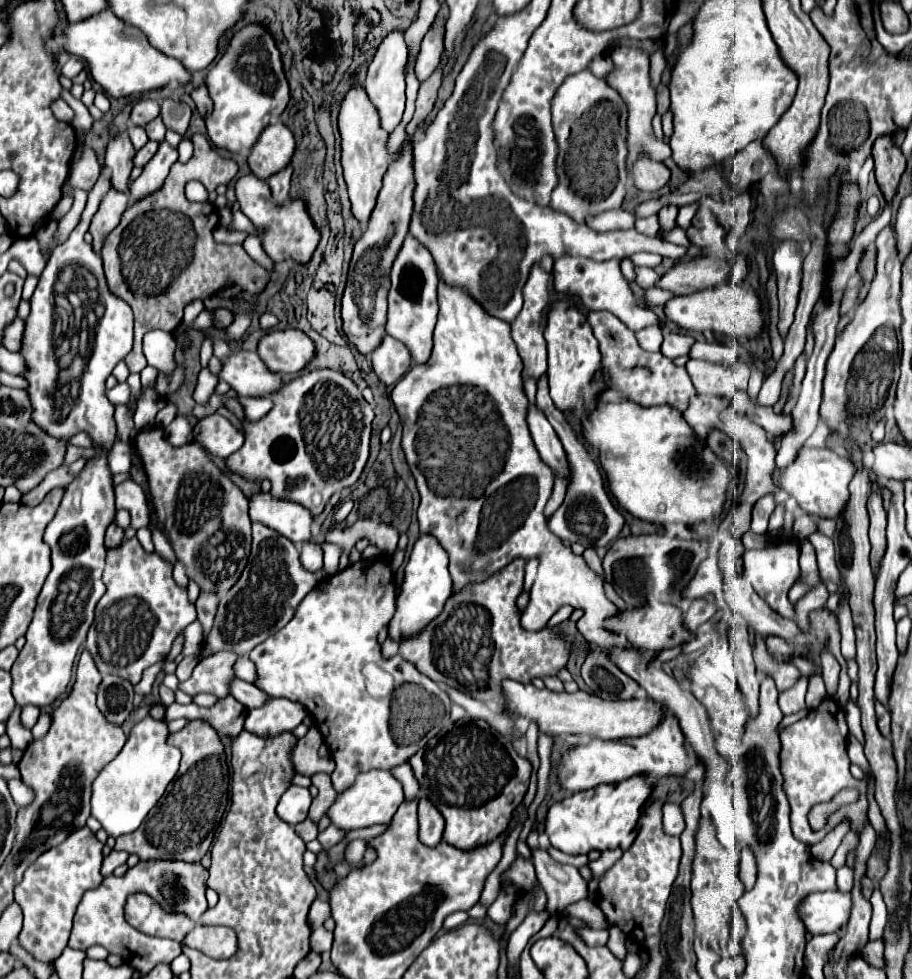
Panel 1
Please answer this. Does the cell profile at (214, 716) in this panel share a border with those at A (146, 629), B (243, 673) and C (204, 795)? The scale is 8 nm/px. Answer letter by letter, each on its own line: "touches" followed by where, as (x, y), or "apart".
A: apart
B: apart
C: touches (209, 725)

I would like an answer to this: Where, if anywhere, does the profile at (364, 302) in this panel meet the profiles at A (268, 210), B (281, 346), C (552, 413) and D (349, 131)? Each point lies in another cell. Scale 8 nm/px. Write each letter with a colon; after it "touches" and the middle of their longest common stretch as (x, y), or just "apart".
A: apart
B: apart
C: apart
D: touches (372, 211)

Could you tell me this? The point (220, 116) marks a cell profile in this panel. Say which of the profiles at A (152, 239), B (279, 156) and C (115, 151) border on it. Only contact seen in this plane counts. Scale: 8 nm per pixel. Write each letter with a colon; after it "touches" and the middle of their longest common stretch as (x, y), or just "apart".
A: touches (218, 148)
B: touches (261, 132)
C: apart

